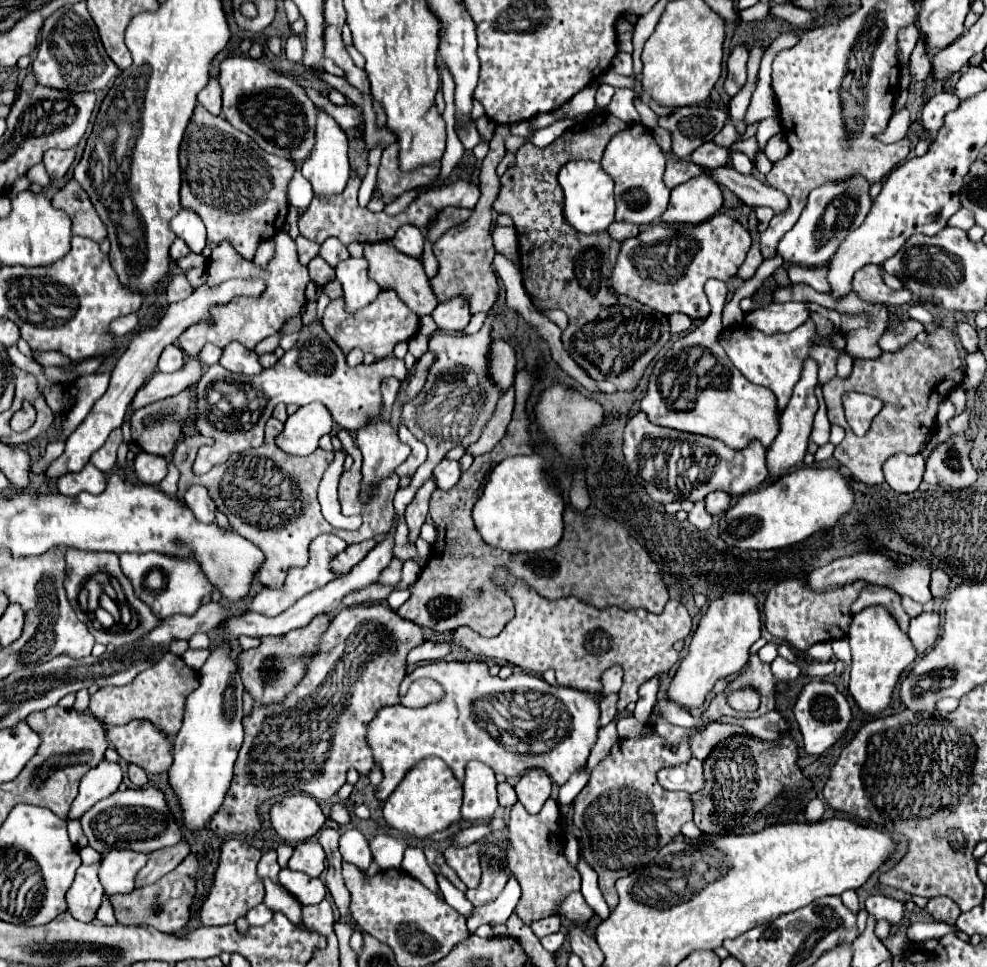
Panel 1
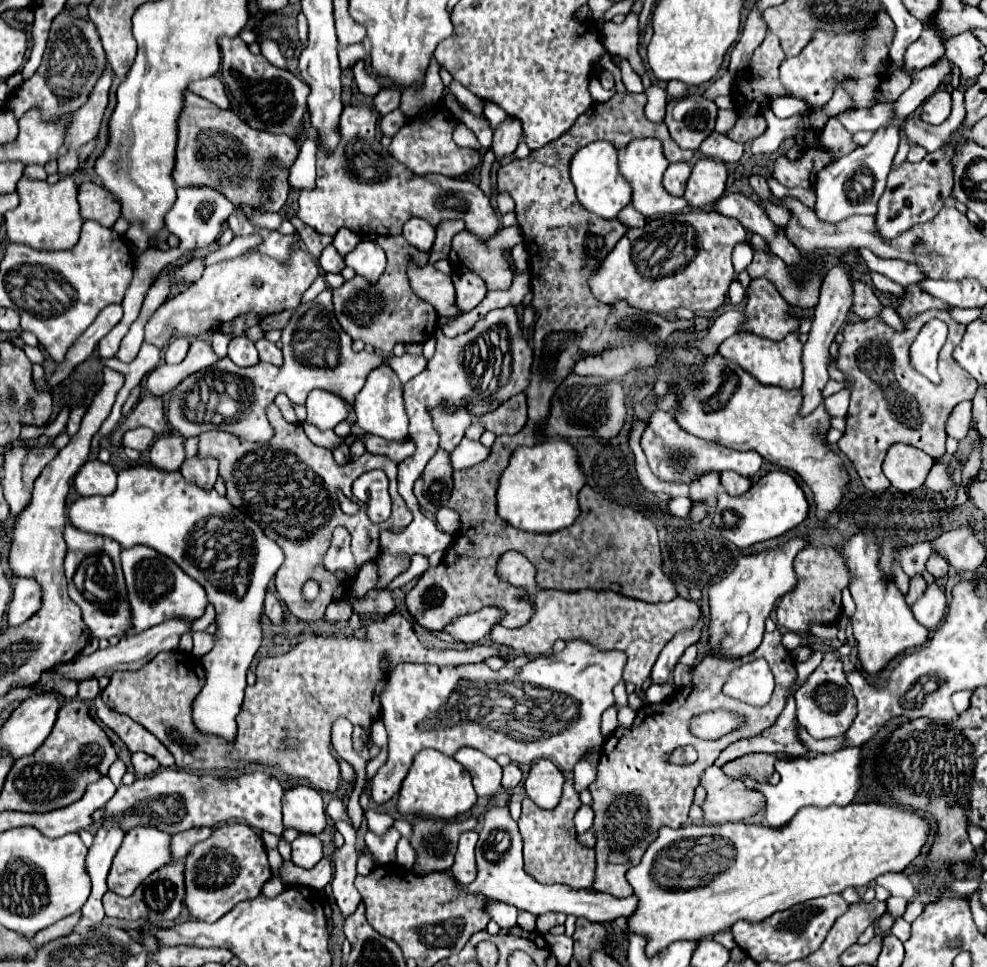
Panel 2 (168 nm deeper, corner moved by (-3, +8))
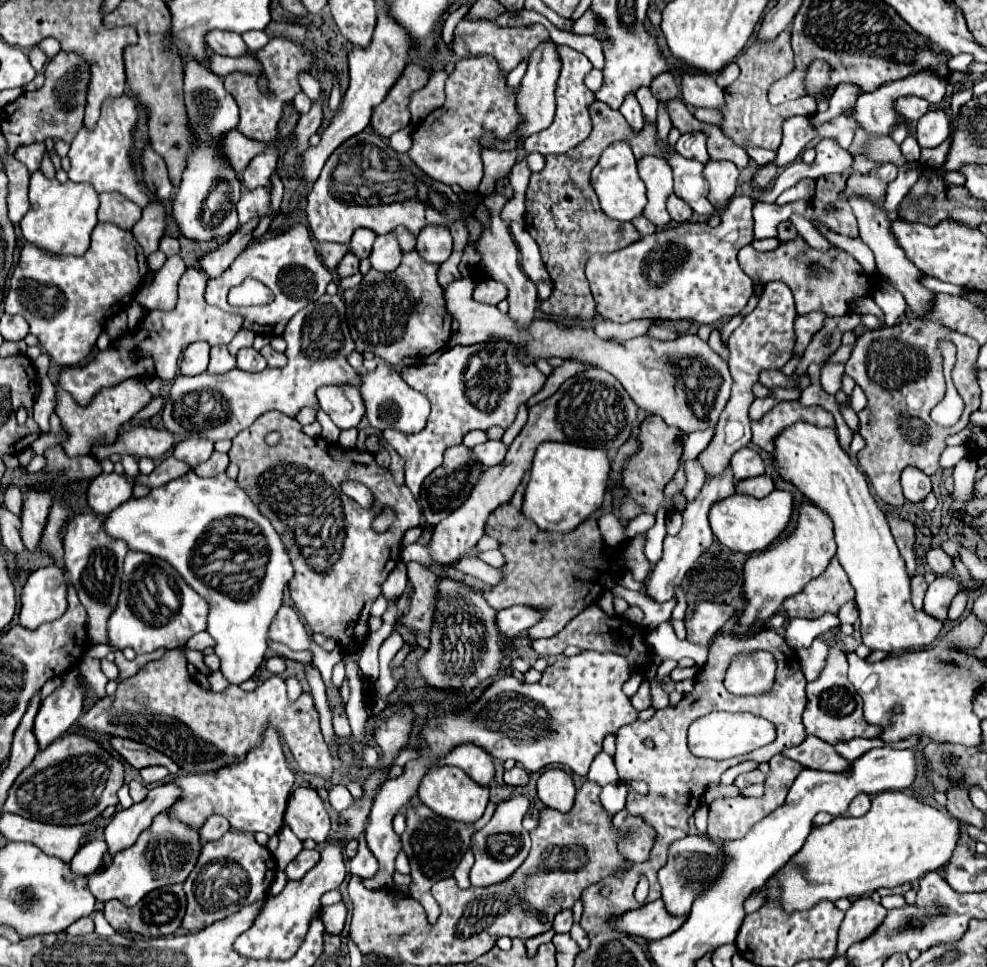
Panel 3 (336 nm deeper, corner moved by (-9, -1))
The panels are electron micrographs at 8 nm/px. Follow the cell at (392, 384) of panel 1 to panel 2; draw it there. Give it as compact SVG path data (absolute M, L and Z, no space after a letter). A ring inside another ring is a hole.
M387 365L377 367L369 373L365 387L359 391L355 405L353 405L355 413L357 413L357 425L371 435L379 435L385 441L397 441L397 443L405 443L407 441L407 415L405 415L405 407L403 407L403 387L395 375L395 371Z

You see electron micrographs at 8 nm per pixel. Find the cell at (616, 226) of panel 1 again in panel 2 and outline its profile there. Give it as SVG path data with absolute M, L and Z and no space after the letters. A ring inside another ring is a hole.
M627 205L625 209L621 209L619 211L619 215L617 215L617 219L625 225L625 227L645 227L645 217L639 213L639 211L635 211L631 205Z

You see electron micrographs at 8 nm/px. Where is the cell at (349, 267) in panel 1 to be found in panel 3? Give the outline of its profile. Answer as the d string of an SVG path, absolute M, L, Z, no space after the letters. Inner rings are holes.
M387 232L383 236L377 236L369 260L375 270L391 272L401 264L401 256L403 256L403 252L401 252L401 246L399 246L395 234Z

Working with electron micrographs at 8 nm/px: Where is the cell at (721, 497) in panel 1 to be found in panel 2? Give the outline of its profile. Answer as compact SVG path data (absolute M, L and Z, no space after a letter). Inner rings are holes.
M725 471L725 473L721 473L721 485L723 485L725 493L737 497L737 495L743 495L751 487L751 479L741 477L739 473L733 473L733 471Z

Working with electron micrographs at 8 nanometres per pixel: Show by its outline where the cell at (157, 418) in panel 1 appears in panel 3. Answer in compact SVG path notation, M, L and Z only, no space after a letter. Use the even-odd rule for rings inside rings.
M169 456L169 458L165 458L151 474L144 475L139 473L135 478L135 484L149 486L149 488L157 488L157 486L167 484L167 482L173 480L173 478L179 478L179 476L187 474L189 470L191 470L189 464L185 464L185 462Z

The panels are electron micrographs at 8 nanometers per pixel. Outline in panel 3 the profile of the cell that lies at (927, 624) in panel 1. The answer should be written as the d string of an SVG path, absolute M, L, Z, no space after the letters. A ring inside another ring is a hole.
M937 576L931 584L929 590L925 594L925 606L923 610L927 614L931 614L933 618L945 620L947 618L947 608L951 604L951 600L963 590L963 584L957 578L949 578L949 576Z

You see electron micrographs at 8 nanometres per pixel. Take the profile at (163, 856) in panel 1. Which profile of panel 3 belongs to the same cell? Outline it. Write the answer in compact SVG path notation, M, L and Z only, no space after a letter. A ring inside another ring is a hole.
M211 816L211 818L207 818L207 822L201 826L199 834L201 834L203 842L209 842L209 840L221 838L229 828L231 828L231 826L229 826L227 818L223 818L223 816Z

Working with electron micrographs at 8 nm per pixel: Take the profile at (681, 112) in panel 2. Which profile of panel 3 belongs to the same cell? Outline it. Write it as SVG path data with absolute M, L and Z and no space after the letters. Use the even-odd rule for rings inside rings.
M683 134L679 138L679 142L675 144L675 150L685 158L699 160L701 164L705 164L709 160L709 154L707 154L707 148L705 148L705 140L707 140L705 134Z

